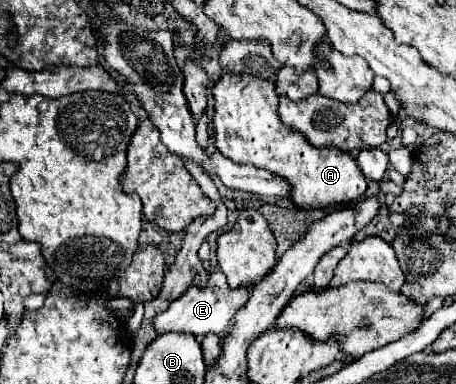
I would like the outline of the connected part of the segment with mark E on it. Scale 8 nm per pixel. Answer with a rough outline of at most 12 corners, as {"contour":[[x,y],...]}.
{"contour":[[221,270],[155,316],[157,334],[227,330],[247,302]]}

